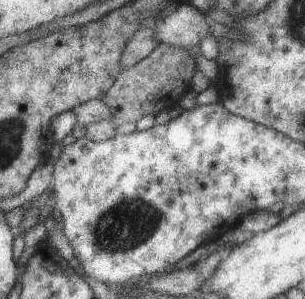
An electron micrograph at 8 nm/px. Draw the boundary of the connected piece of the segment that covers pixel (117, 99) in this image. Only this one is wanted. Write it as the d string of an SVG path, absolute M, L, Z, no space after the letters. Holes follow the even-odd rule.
M159 42L151 55L123 69L115 85L104 95L103 100L112 109L117 121L137 123L143 117L157 114L161 109L167 109L169 105L173 106L173 103L177 103L169 99L179 97L185 91L187 85L183 83L191 79L193 71L195 71L195 61L186 48ZM161 97L167 101L161 101Z

